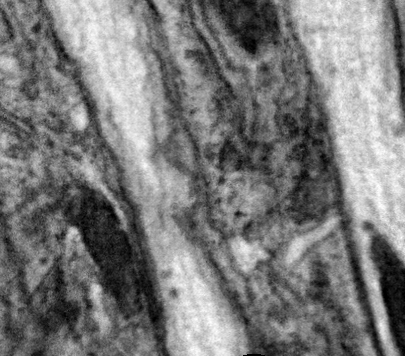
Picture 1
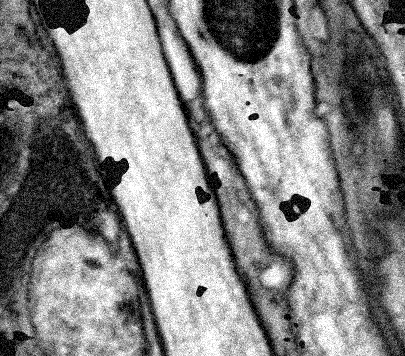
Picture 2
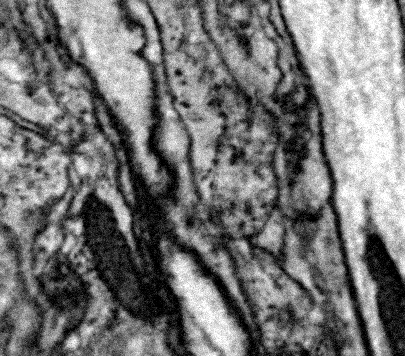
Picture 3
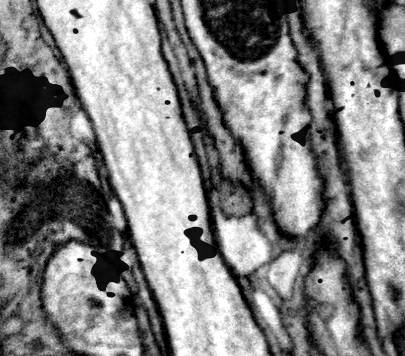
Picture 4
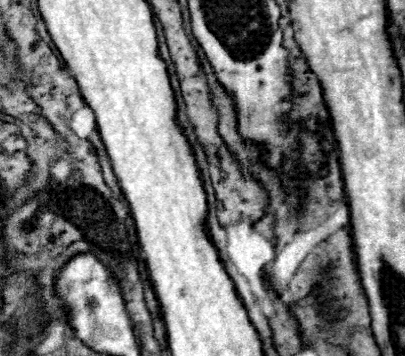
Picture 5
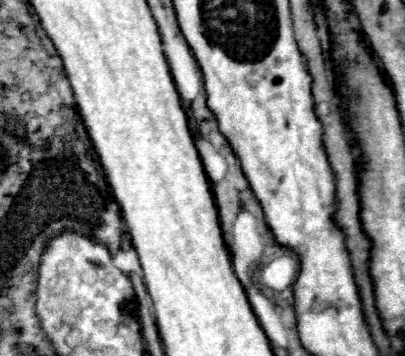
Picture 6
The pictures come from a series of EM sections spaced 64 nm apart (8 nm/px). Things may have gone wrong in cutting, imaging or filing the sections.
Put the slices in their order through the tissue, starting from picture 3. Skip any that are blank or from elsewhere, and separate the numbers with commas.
3, 1, 5, 4, 6, 2

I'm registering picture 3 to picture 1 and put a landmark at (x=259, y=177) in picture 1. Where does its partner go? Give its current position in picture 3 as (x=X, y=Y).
(x=253, y=172)

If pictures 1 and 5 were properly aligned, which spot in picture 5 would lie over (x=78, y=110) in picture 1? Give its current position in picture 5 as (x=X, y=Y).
(x=82, y=114)

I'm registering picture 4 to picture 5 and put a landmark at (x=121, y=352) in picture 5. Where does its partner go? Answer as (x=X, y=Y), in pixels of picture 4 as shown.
(x=121, y=347)

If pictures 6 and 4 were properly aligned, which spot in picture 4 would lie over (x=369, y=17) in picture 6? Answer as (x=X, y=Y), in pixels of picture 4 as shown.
(x=372, y=17)

